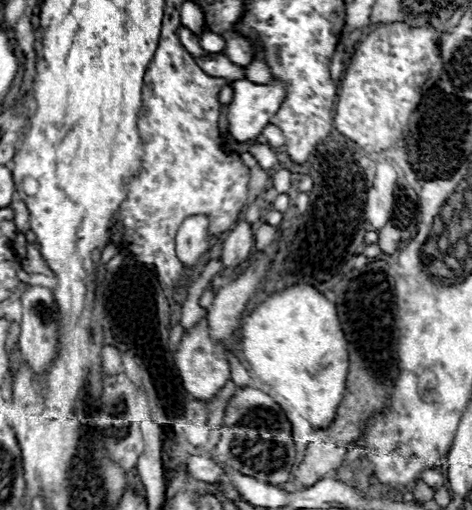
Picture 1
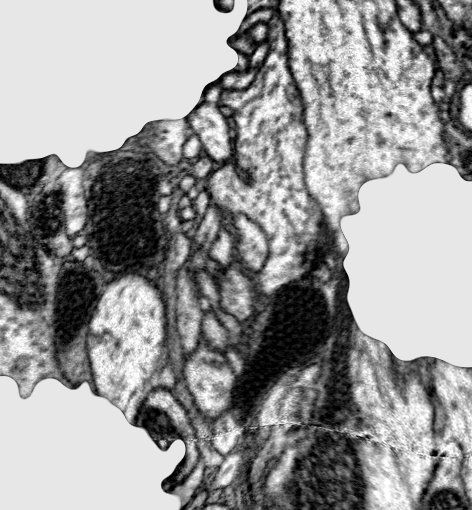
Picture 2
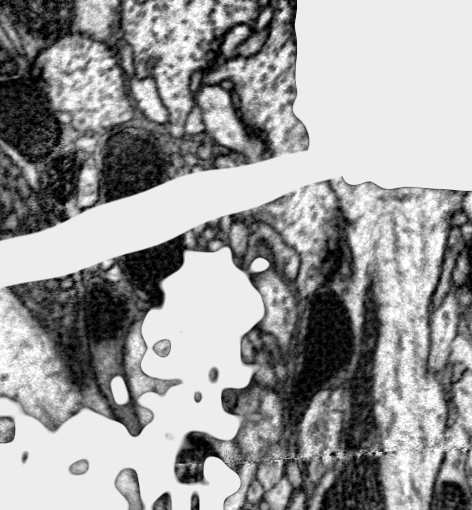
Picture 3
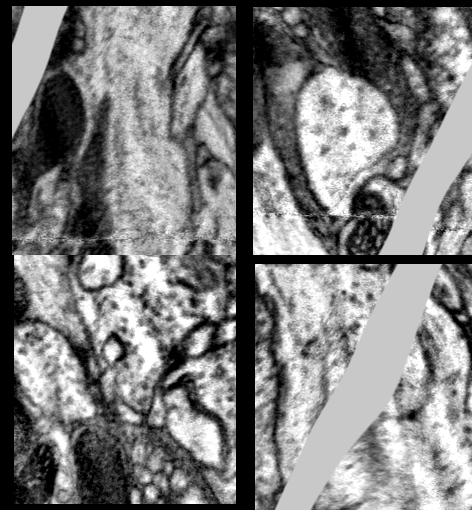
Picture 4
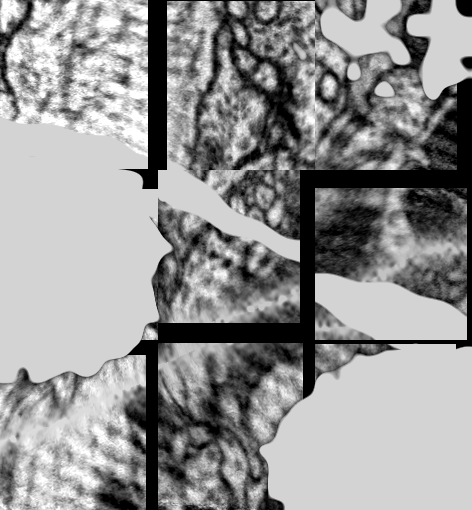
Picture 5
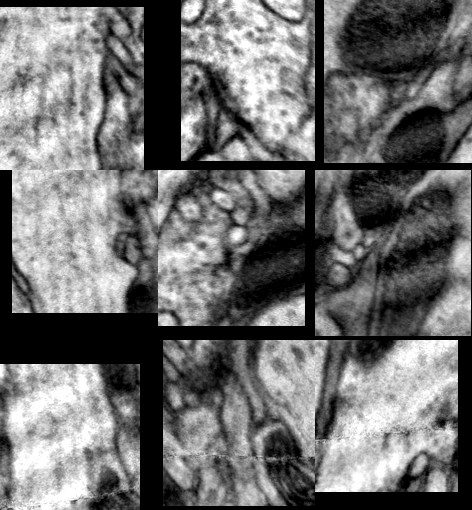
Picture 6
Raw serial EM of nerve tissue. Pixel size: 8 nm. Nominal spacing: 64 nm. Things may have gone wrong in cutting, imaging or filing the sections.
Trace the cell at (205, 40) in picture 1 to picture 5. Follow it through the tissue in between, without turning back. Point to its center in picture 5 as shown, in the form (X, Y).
(266, 76)

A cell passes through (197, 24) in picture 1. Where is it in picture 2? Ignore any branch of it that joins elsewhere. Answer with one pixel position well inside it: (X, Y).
(258, 33)

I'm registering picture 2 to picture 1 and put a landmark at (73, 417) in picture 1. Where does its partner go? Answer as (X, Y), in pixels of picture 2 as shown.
(354, 433)

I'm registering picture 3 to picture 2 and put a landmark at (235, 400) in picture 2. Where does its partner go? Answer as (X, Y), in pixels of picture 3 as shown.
(278, 427)

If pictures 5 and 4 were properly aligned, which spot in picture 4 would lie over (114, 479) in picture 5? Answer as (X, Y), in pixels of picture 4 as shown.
(88, 205)

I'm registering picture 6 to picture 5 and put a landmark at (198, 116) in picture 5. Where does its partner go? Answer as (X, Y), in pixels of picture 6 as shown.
(99, 147)

